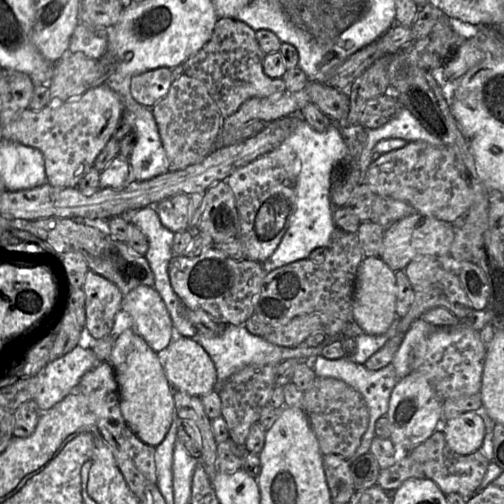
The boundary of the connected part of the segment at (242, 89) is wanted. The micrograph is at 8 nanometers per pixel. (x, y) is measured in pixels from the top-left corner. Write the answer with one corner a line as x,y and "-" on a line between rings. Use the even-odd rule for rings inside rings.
219,18
211,39
182,65
183,73
205,84
225,118
250,98
268,97
287,90
283,77
270,78
265,74
265,55
256,39
256,31
248,24
233,18

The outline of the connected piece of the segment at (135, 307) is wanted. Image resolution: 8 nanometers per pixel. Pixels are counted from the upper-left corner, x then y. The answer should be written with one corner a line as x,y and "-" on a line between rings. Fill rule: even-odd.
140,285
125,294
121,308
131,317
134,331
140,335
156,353
168,348
176,336
181,336
174,329
166,304
153,286

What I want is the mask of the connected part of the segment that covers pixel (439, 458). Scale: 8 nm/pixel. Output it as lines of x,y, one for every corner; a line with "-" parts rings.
442,429
434,431
428,439
410,450
407,456
421,464
425,478
432,479
445,495
457,493
465,499
471,498
478,492
490,463
481,450
467,455
454,452
447,444

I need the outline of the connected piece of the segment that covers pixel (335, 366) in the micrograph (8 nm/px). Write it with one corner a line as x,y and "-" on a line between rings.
319,355
315,358
314,361
314,371
317,377
335,378
345,382
356,391
358,391
363,396
367,404
370,416
369,425
354,455
350,459
347,459
351,464
355,458
370,451
371,443
376,436
376,421
380,417
387,415
392,391
399,380
394,365
392,363
389,363
387,366
380,370
371,371
366,369
364,365
353,362
347,355
335,360
325,359
323,356

